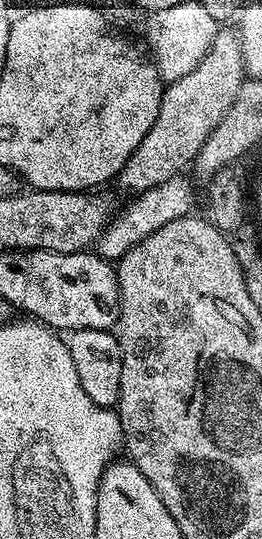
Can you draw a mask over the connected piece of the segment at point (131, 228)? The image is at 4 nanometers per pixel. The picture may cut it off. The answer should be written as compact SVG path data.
M186 174L169 177L161 185L157 185L148 191L138 192L134 196L135 203L131 203L123 212L116 214L107 224L97 240L97 254L108 261L118 261L133 245L145 241L149 233L157 233L161 225L169 225L169 221L177 221L181 217L192 214L195 203L195 195L190 191L192 180Z

